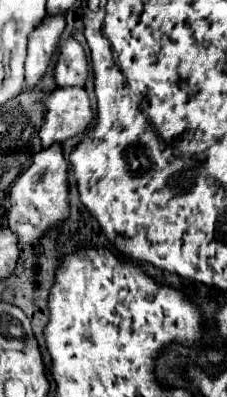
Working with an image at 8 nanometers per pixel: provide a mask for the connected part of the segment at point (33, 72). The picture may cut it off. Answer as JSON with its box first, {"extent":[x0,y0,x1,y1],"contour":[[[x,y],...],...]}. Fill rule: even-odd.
{"extent":[25,17,65,85],"contour":[[[43,17],[43,21],[31,31],[29,51],[25,61],[25,79],[27,85],[37,85],[43,77],[55,49],[59,43],[59,35],[65,29],[65,17]]]}

